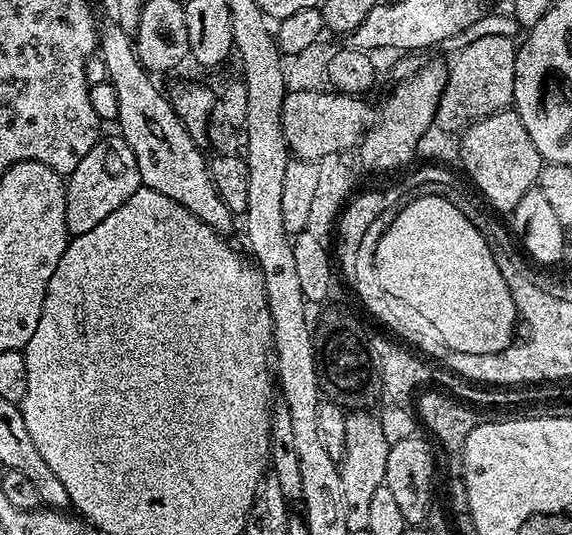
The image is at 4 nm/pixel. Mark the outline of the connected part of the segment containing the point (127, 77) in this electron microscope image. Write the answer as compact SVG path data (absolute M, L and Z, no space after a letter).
M113 23L103 24L100 29L100 57L106 68L105 80L116 87L116 100L120 103L117 128L120 135L132 147L132 155L136 155L136 167L140 167L140 179L145 188L160 191L160 195L168 195L180 207L184 207L196 219L208 223L218 233L230 235L234 229L235 214L220 199L216 187L212 183L212 175L207 154L202 154L199 142L180 123L174 106L160 90L154 86L155 78L147 73L145 67L138 62L134 53L131 36Z

